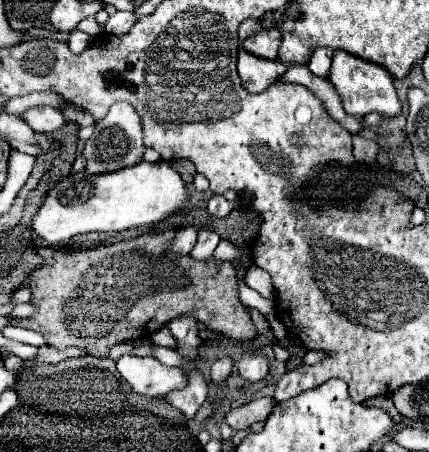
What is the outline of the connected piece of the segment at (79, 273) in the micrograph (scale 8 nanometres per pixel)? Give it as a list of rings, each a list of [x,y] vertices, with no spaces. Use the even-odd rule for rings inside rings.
[[[175,230],[161,234],[141,234],[133,240],[123,240],[115,244],[103,244],[83,252],[65,252],[53,248],[41,248],[39,254],[45,260],[41,268],[33,270],[29,276],[31,304],[37,308],[33,316],[9,322],[9,326],[21,326],[27,330],[37,330],[45,336],[47,344],[65,350],[81,348],[87,356],[109,358],[109,350],[115,344],[125,340],[143,340],[165,326],[169,320],[181,316],[193,316],[203,322],[209,330],[219,332],[237,342],[251,340],[257,336],[257,330],[251,318],[241,314],[241,300],[237,292],[237,270],[231,262],[217,262],[213,256],[205,262],[195,260],[193,256],[181,256],[171,252],[171,242]]]

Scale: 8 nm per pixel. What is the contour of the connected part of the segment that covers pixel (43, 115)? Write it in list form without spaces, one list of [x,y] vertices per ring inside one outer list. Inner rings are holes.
[[[37,106],[37,108],[27,110],[21,116],[35,132],[55,132],[65,124],[61,110],[51,108],[51,106]]]

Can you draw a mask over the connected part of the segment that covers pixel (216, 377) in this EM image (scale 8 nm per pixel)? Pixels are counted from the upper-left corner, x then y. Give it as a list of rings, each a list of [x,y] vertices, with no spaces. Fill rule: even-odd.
[[[221,358],[211,366],[211,380],[213,384],[223,384],[227,380],[227,376],[233,370],[233,360],[231,358]]]

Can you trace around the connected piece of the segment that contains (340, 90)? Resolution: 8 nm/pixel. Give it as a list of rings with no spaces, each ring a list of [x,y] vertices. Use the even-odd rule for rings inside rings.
[[[345,50],[333,52],[331,68],[329,68],[329,82],[335,86],[337,94],[341,96],[341,104],[345,112],[351,116],[365,116],[369,112],[397,116],[401,112],[401,102],[393,86],[393,76],[385,68],[379,68],[377,64],[361,60],[353,54],[347,54]]]

